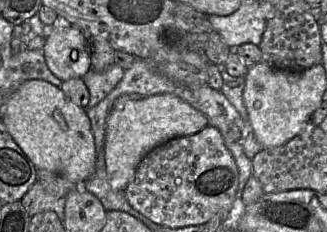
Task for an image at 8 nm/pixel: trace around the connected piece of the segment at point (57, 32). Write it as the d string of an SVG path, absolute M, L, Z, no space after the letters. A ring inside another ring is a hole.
M57 20L43 37L46 64L60 80L82 78L91 69L90 37L80 28Z

